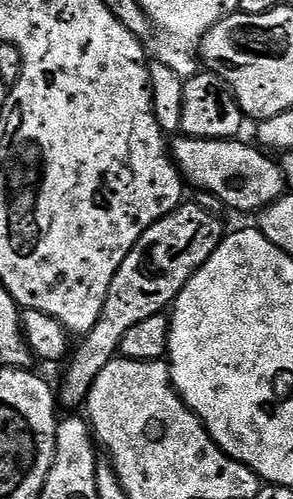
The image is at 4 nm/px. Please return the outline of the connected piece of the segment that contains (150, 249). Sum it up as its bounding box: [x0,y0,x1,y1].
[57,201,225,412]

